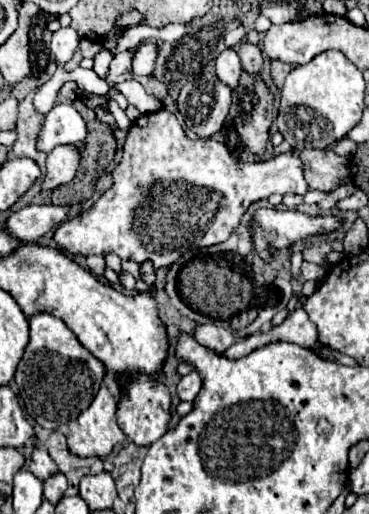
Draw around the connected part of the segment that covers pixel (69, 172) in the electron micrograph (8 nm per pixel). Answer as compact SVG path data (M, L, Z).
M54 148L46 158L46 176L42 180L42 190L52 190L70 182L78 170L78 160L78 148Z

